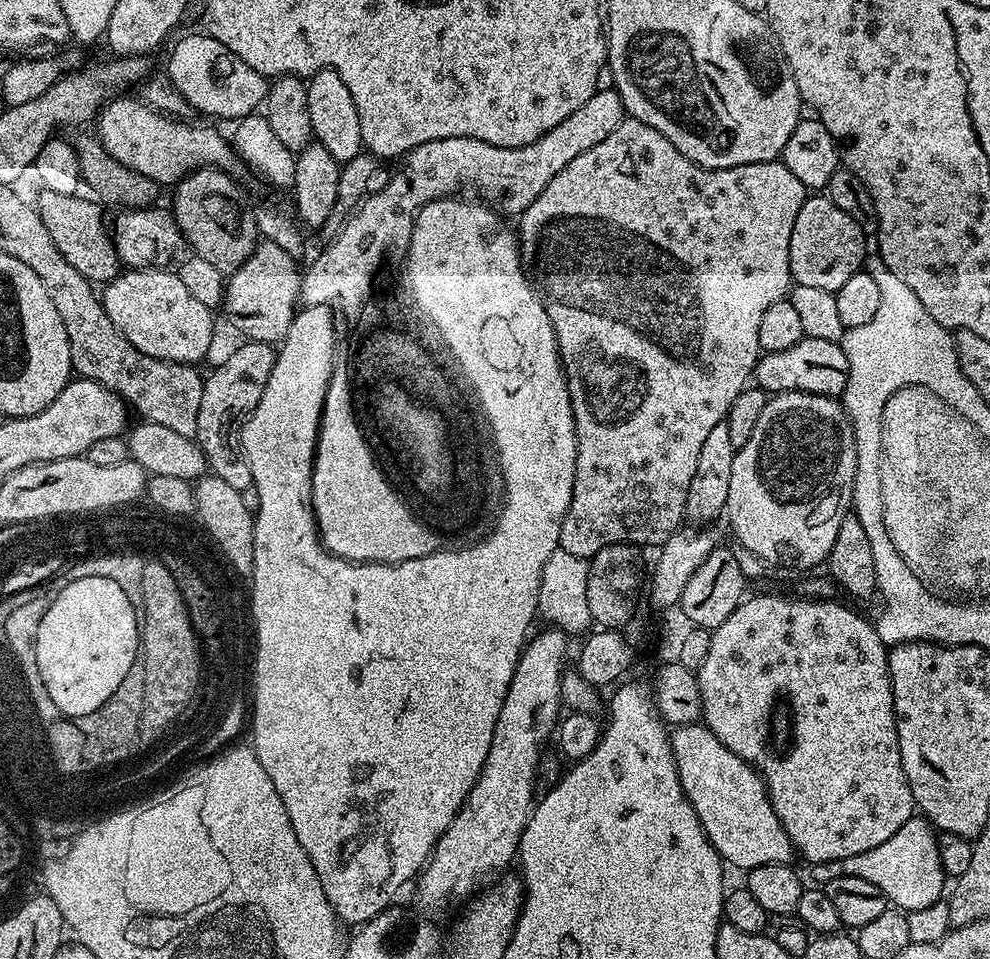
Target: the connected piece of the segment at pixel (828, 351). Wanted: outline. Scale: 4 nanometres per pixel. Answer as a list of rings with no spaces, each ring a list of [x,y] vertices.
[[[809,336],[790,346],[790,350],[763,353],[756,361],[754,373],[755,383],[769,394],[809,392],[833,398],[843,397],[847,377],[846,354],[841,350],[839,343],[826,338],[810,338]]]

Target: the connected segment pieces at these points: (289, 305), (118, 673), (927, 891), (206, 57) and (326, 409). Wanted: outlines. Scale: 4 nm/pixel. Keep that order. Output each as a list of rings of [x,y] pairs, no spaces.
[[[261,239],[256,248],[246,258],[246,262],[238,271],[227,277],[224,286],[224,302],[222,312],[228,315],[228,320],[244,335],[243,339],[258,344],[279,345],[284,336],[290,330],[290,322],[296,317],[300,299],[301,269],[298,267],[297,257],[286,254],[286,250],[274,246],[274,242]]]
[[[91,576],[70,582],[54,596],[45,610],[36,627],[37,664],[46,690],[62,716],[81,718],[98,710],[118,690],[118,686],[126,677],[131,663],[134,662],[140,640],[140,630],[136,624],[132,602],[133,597],[122,594],[122,586],[118,582],[110,582],[110,578]]]
[[[923,818],[906,821],[902,830],[895,832],[891,838],[886,838],[882,846],[874,846],[874,850],[866,850],[854,858],[846,858],[842,862],[842,872],[846,876],[866,878],[866,882],[882,890],[885,901],[891,907],[908,914],[939,901],[946,892],[946,877],[942,862],[938,862],[936,832]]]
[[[184,36],[172,48],[166,75],[173,86],[190,102],[190,106],[204,116],[217,116],[220,120],[239,122],[251,116],[263,105],[268,95],[265,77],[258,74],[238,54],[226,50],[222,42],[212,36]]]
[[[338,351],[338,362],[336,362],[336,374],[334,374],[334,380],[332,380],[332,388],[330,388],[330,396],[324,397],[322,412],[324,414],[324,429],[316,435],[316,455],[311,461],[312,464],[312,481],[310,481],[310,487],[312,489],[312,513],[316,516],[316,530],[320,534],[320,543],[332,553],[333,556],[340,556],[343,560],[350,560],[353,564],[401,564],[407,560],[413,560],[414,558],[426,558],[430,554],[441,551],[442,544],[440,544],[440,536],[436,532],[431,532],[427,528],[425,521],[415,516],[406,505],[400,501],[400,496],[394,489],[388,485],[388,480],[384,477],[385,469],[374,464],[374,458],[372,457],[373,449],[368,446],[366,434],[362,430],[358,430],[356,425],[352,422],[352,415],[348,406],[348,386],[345,383],[345,371],[342,368],[341,363],[342,351]]]

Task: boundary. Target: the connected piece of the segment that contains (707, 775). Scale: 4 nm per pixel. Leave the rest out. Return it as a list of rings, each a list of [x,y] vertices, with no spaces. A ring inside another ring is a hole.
[[[682,724],[673,727],[670,732],[672,753],[678,770],[678,778],[682,782],[684,796],[694,806],[694,814],[698,814],[704,833],[714,850],[720,855],[725,865],[733,864],[736,868],[747,870],[763,864],[787,864],[794,856],[794,849],[778,814],[774,810],[772,800],[763,778],[752,765],[748,764],[734,750],[730,750],[716,735],[708,729],[707,724]]]

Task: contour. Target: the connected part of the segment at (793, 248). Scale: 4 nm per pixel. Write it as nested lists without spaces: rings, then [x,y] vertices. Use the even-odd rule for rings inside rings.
[[[826,194],[809,195],[802,202],[802,210],[798,210],[798,219],[794,221],[794,231],[790,233],[790,274],[793,281],[802,286],[815,286],[818,290],[836,293],[848,279],[854,278],[854,274],[865,267],[864,240],[866,234],[858,222],[846,214],[846,210],[838,210],[838,206],[834,206]]]

